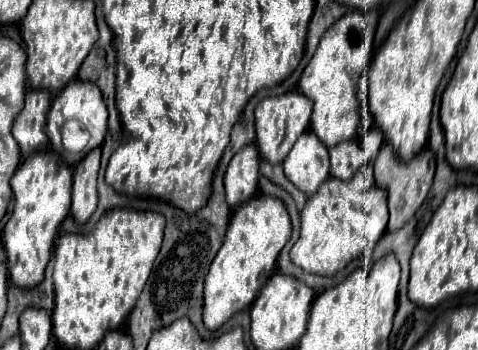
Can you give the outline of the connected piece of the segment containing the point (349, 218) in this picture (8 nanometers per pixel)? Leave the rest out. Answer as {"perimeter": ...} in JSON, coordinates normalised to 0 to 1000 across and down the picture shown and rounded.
{"perimeter":[[[774,469],[757,474],[732,514],[707,514],[695,503],[665,537],[665,549],[657,560],[649,560],[640,571],[640,589],[628,606],[628,629],[632,629],[628,680],[615,697],[615,709],[607,714],[607,737],[636,777],[665,783],[665,789],[699,789],[728,749],[751,737],[759,714],[778,720],[780,729],[782,714],[770,714],[770,709],[785,709],[791,686],[808,660],[812,626],[810,551],[787,537]]]}

